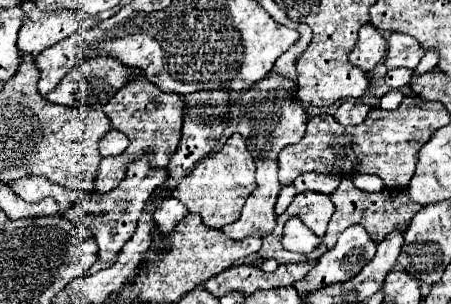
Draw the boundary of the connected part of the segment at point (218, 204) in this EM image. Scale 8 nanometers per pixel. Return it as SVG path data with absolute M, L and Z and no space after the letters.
M234 133L228 137L228 141L222 145L222 149L216 155L210 155L190 171L190 175L180 179L180 185L172 191L172 197L182 201L188 211L198 213L208 227L224 227L226 223L234 223L240 217L242 205L246 197L254 191L254 159L248 153L242 135Z

